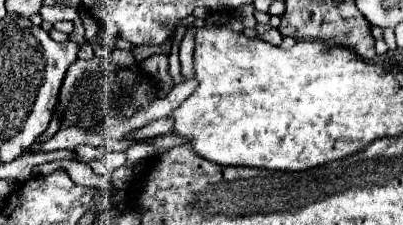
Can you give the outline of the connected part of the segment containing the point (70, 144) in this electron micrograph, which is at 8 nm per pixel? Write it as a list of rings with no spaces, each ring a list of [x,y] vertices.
[[[61,127],[53,137],[45,139],[45,141],[41,137],[37,137],[33,147],[29,147],[29,153],[47,153],[47,151],[57,151],[57,149],[75,149],[81,143],[101,145],[101,135],[95,135],[95,133],[89,133],[89,131],[81,131],[77,127],[67,127],[67,129]]]

